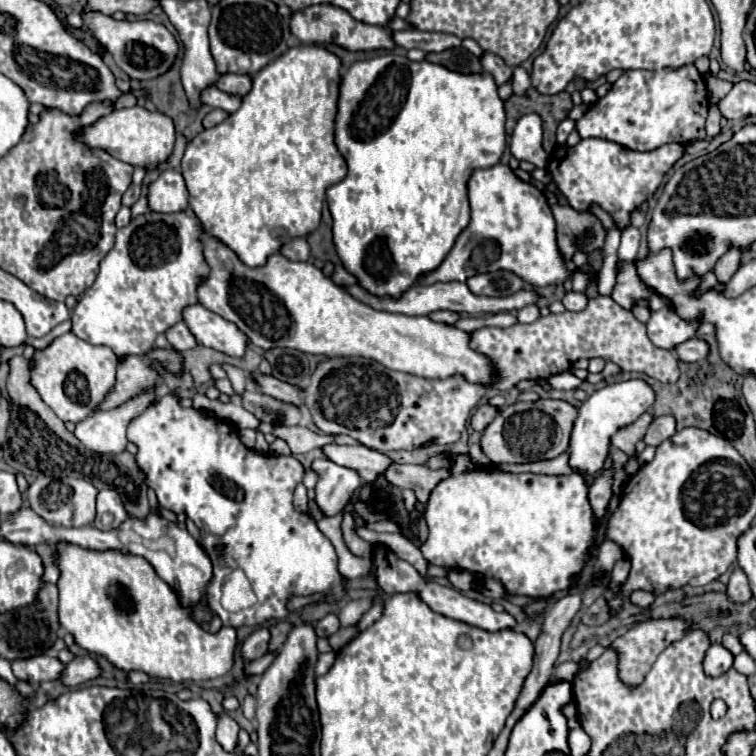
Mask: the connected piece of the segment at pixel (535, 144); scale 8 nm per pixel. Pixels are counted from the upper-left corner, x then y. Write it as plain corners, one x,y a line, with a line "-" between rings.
535,113
521,117
511,135
509,149
517,159
525,159
535,167
547,167
549,155
541,147
541,117

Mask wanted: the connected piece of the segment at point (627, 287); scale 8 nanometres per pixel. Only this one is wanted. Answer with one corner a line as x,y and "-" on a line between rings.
633,263
617,265
617,285
611,293
615,303
619,303
623,309
631,311
635,299
649,299
651,295
653,295
653,291
645,289
645,285
641,285
641,279
637,277

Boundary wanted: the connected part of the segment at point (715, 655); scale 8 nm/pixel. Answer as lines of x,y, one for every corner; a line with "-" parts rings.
711,645
709,647
709,651
705,655
705,661
703,661
703,669
709,677
719,677
731,665
733,665
731,651
727,651
723,645

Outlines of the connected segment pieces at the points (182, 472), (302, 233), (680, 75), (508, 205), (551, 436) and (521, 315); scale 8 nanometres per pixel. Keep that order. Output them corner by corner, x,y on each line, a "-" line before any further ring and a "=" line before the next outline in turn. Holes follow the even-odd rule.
173,393
161,397
139,417
135,417
127,427
127,439
139,447
135,461
139,469
145,471
147,485
155,489
159,503
177,515
189,515
189,519
199,529
207,529
209,547
203,547
203,551
213,563
213,577
207,585
205,601
207,607
223,621
223,625
257,627
271,619
281,621
289,615
287,603
291,597
319,593
323,595
323,603
341,601
345,597
345,579
337,571
337,553
333,543
319,531
311,515
293,509
293,491
305,475
305,467
295,457
261,455
257,451
249,451
239,441
231,425
215,421
213,417
205,417
195,409
183,409
177,401
177,395
-
233,569
241,569
257,593
257,605
239,613
229,613
219,603
221,581
=
301,45
301,47
289,49
277,61
265,65
265,69
261,69
255,75
253,89
243,97
243,105
227,121
223,121
221,125
215,125
211,129
205,129
197,137
193,137
187,145
187,149
185,149
185,155
181,159
181,175
183,175
183,179
187,183
187,189
189,189
189,207
191,207
191,211
197,215
203,229
211,237
215,237
217,241
221,241
223,245
233,249
237,253
237,257
247,267
265,265
267,257
277,253
285,241
291,241
295,237
307,237
311,231
315,231
319,227
319,221
321,221
321,207
323,207
327,187
343,181
345,175
347,175
345,159
339,155
339,151
335,147
335,141
333,141
333,125
335,125
335,113
337,113
337,85
341,81
339,69
341,69
341,61
333,53
325,51
323,47
=
695,65
665,71
625,71
613,89
587,109
577,121
583,139
601,137
633,151
651,151
665,143
689,145
705,139
705,119
709,111
705,79
=
493,165
489,169
477,169
469,181
471,223
457,237
447,259
421,283
433,281
465,281
471,275
487,271
511,271
535,289
547,285
561,285
573,277
567,269
565,257
559,253
555,237
555,219
545,195
531,183
515,177
511,167
=
539,399
523,411
519,411
517,407
507,409
499,413
493,423
483,431
481,449
491,463
531,463
553,459
567,451
575,417
577,409
573,405
553,399
=
525,305
523,309
517,311
517,321
519,323
533,323
537,317
539,317
537,305

